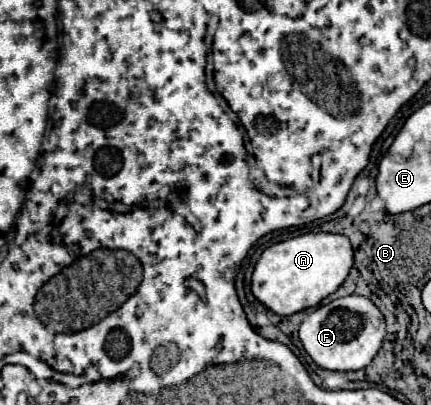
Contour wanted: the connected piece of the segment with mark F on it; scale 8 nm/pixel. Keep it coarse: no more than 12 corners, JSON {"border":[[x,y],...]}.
{"border":[[340,297],[300,323],[318,367],[364,369],[386,325],[370,299]]}

